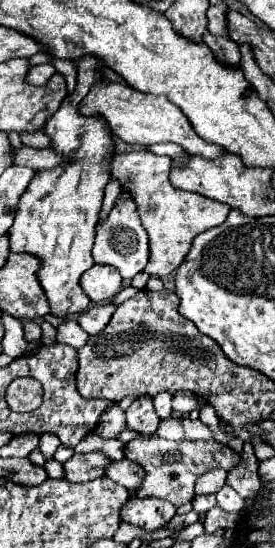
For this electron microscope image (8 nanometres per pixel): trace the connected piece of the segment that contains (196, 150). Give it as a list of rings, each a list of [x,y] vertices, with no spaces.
[[[98,82],[96,86],[92,86],[90,94],[82,102],[82,114],[104,116],[110,130],[116,136],[120,136],[124,142],[130,142],[130,144],[152,146],[152,144],[158,144],[158,142],[174,142],[174,144],[180,144],[190,154],[198,154],[198,156],[208,158],[208,160],[214,160],[214,158],[220,158],[220,156],[226,154],[220,146],[202,140],[194,132],[192,124],[182,114],[182,110],[176,108],[172,102],[168,102],[166,98],[160,98],[160,96],[150,96],[150,94],[138,92],[138,90],[134,90],[130,86],[124,86],[124,84]]]

